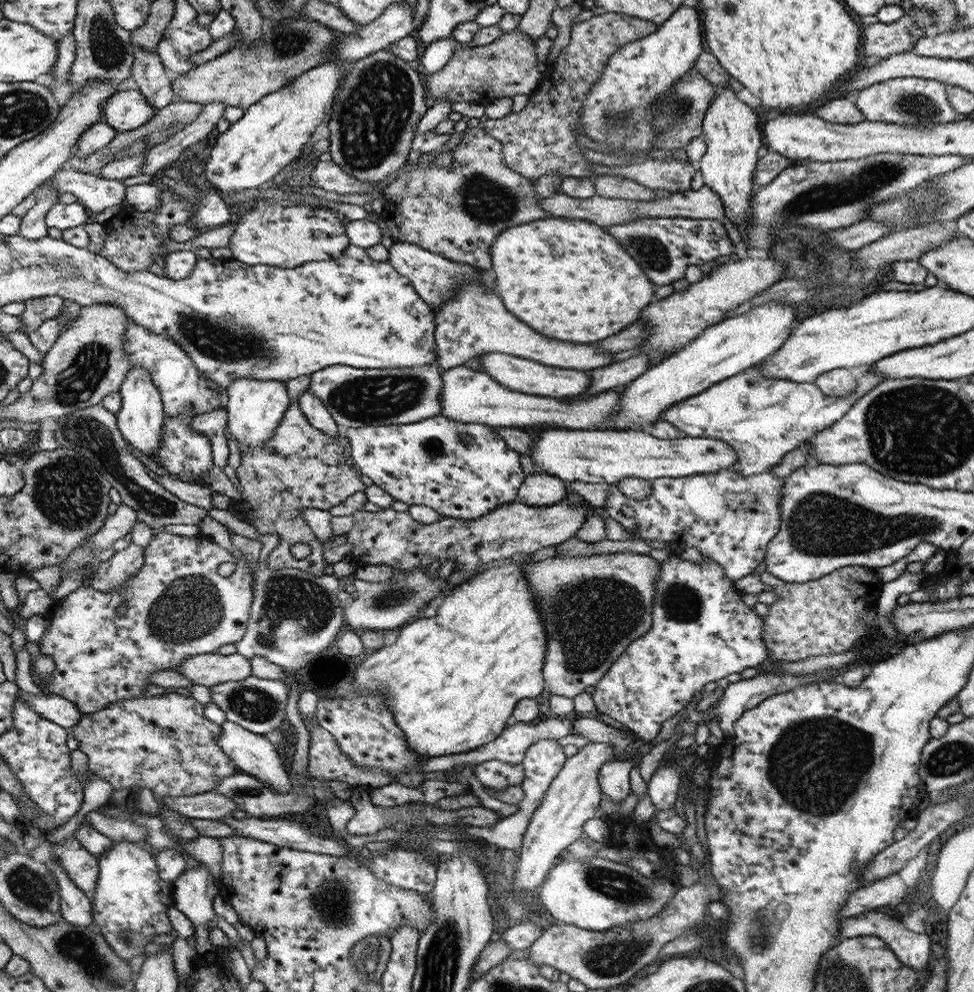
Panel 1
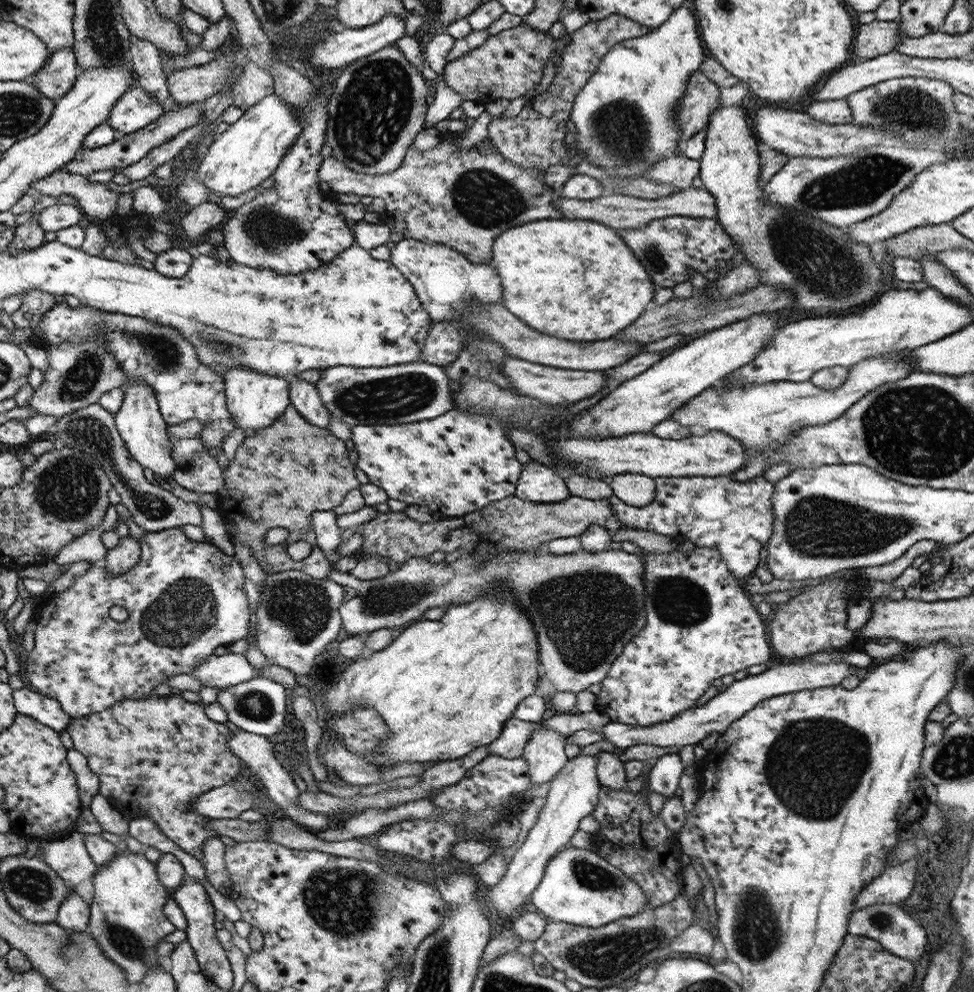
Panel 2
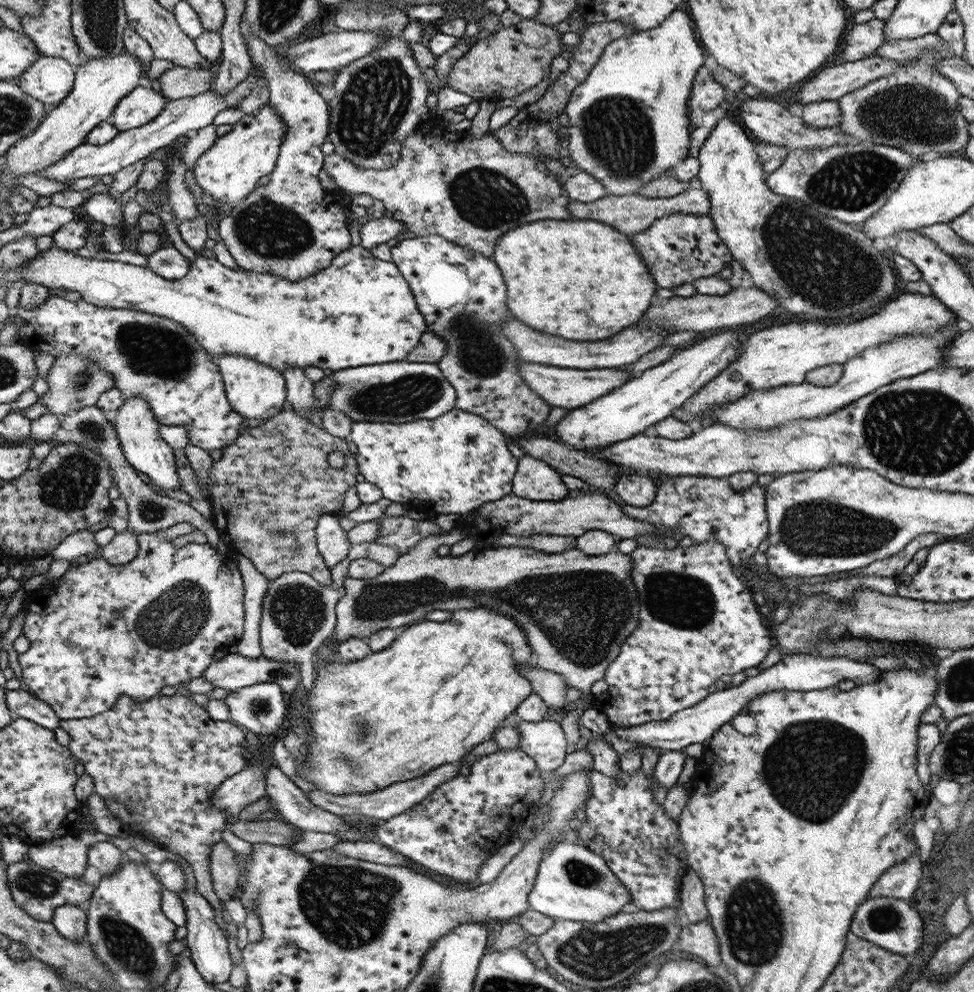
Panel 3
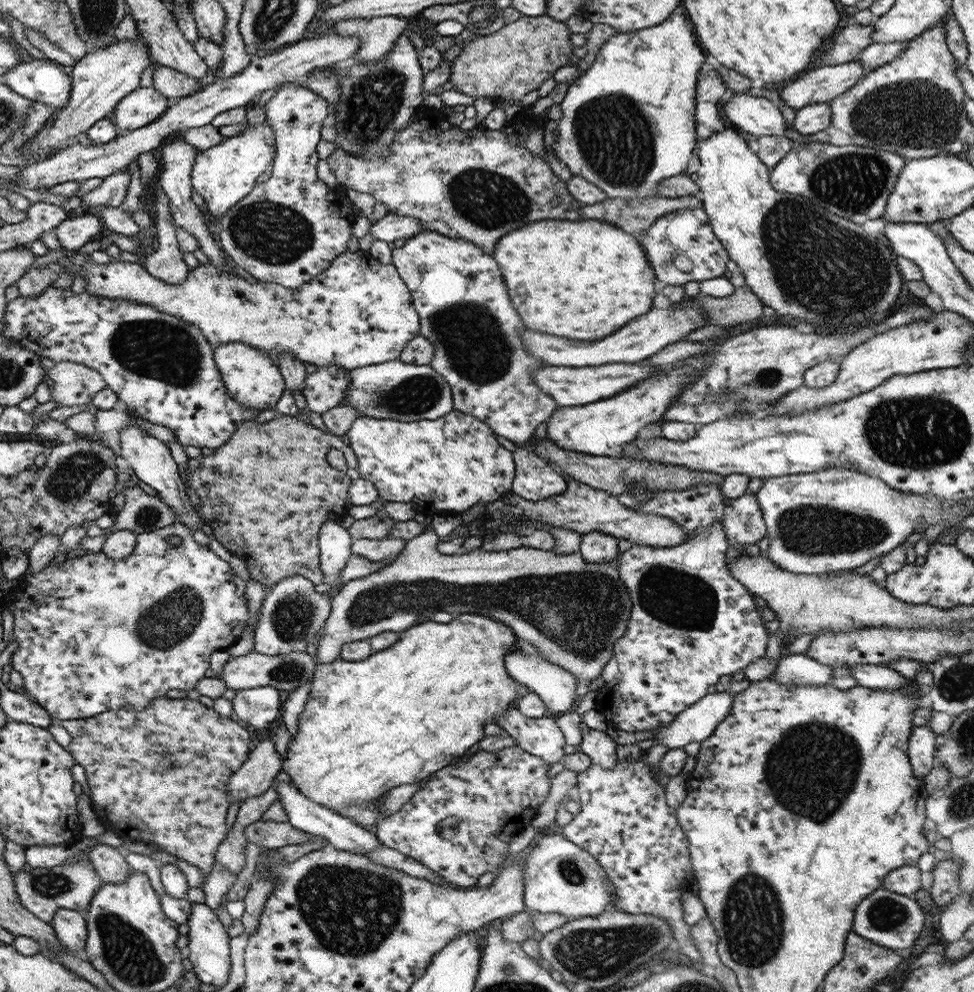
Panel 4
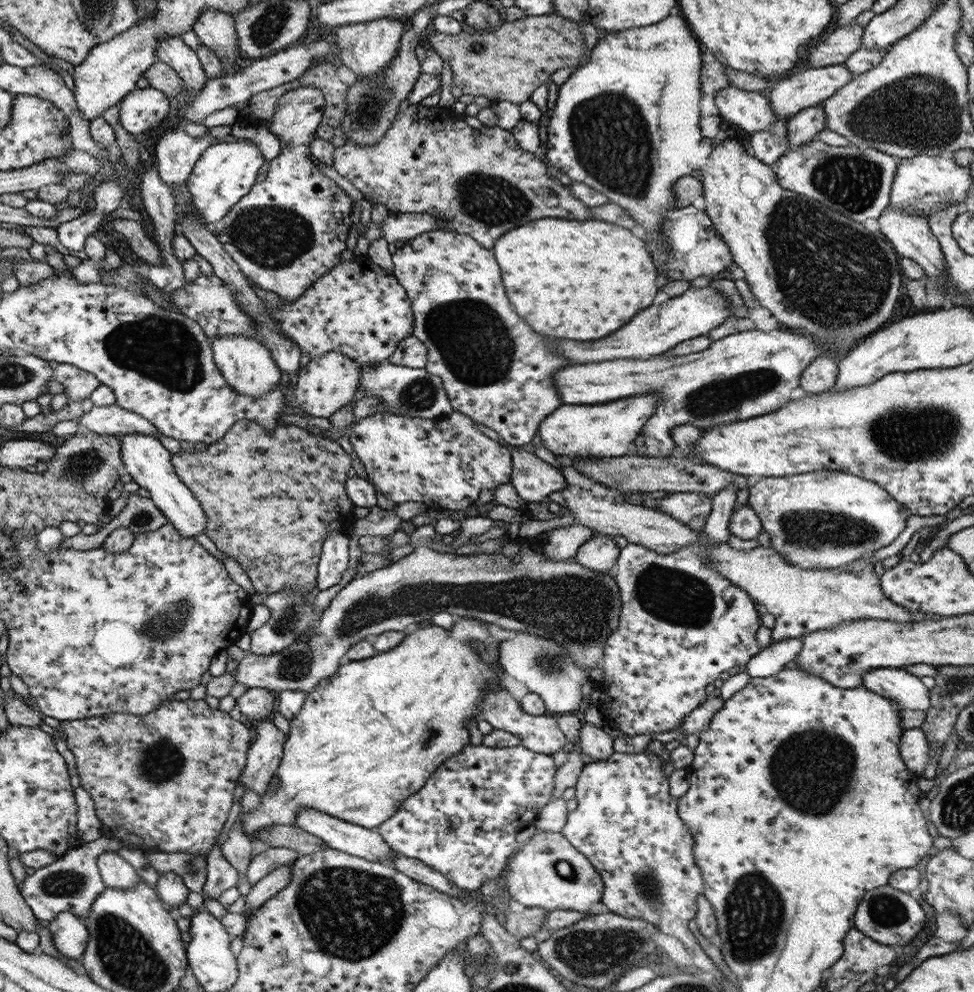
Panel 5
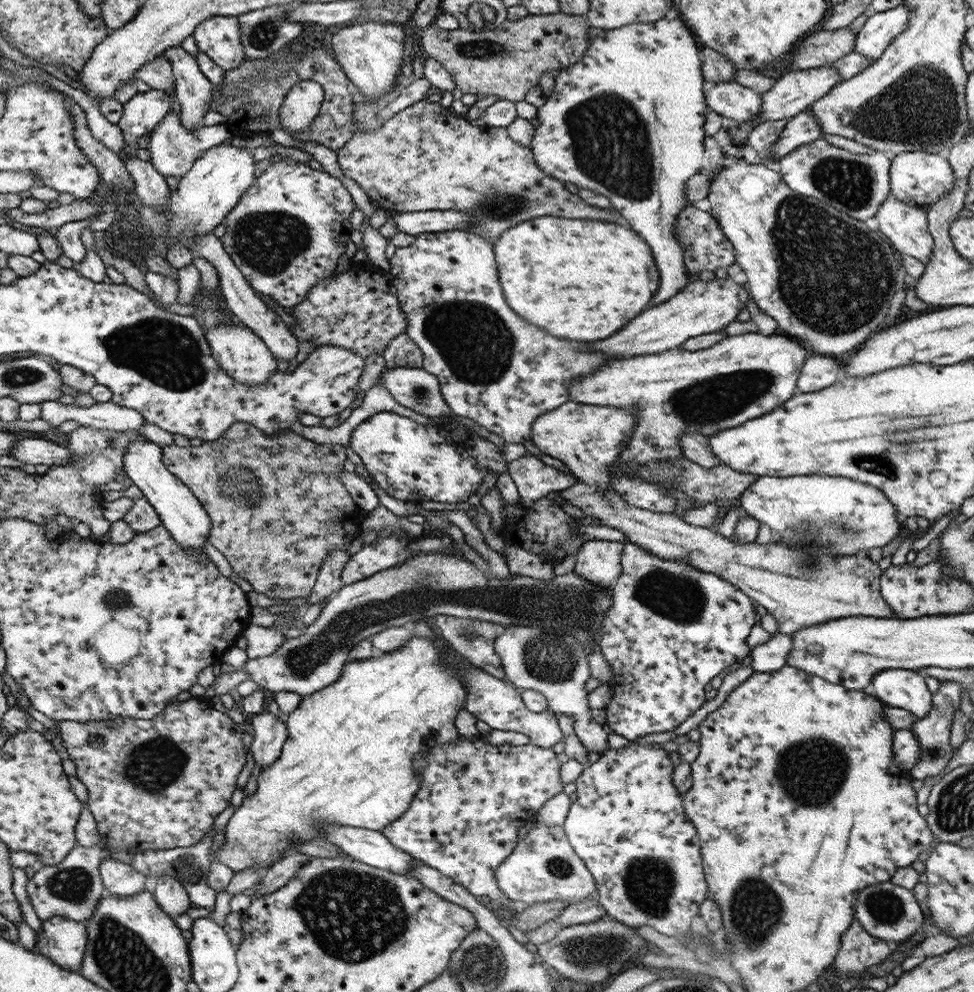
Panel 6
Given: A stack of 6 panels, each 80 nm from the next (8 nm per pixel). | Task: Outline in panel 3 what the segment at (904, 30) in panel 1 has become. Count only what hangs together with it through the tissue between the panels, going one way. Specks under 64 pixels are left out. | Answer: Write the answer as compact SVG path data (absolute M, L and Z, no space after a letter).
M878 19L856 23L841 43L839 54L833 59L834 64L865 59L875 54L877 48L887 40L884 27L885 22Z

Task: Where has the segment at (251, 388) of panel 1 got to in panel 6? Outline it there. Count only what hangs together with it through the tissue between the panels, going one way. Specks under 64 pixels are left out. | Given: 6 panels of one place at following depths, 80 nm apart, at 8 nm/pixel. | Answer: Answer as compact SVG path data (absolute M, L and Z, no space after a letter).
M242 323L208 328L206 337L211 346L212 357L240 384L264 384L277 371L278 361L266 342Z

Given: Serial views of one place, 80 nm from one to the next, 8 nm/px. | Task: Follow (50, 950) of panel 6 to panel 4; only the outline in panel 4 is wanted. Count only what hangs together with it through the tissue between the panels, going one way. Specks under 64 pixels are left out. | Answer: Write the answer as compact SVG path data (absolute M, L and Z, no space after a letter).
M63 908L55 912L50 922L59 941L72 954L81 955L87 946L87 921L80 911Z

